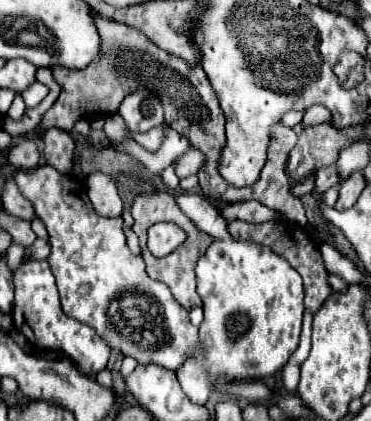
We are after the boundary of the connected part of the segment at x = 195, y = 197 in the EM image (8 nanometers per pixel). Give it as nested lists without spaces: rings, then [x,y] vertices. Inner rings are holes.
[[[175,194],[177,204],[185,212],[187,218],[191,218],[199,230],[207,232],[215,238],[215,242],[209,246],[209,250],[199,258],[195,274],[197,274],[197,292],[203,298],[203,310],[205,318],[199,324],[199,344],[197,352],[193,352],[181,368],[177,368],[177,380],[187,394],[187,398],[193,404],[207,404],[213,384],[219,378],[225,380],[261,380],[267,376],[277,374],[293,354],[293,350],[299,344],[301,334],[301,320],[303,320],[303,282],[301,276],[289,266],[289,262],[275,252],[271,252],[265,246],[253,244],[253,242],[241,242],[233,240],[227,234],[227,224],[219,224],[225,220],[221,216],[221,208],[213,206],[205,196],[201,194]]]

